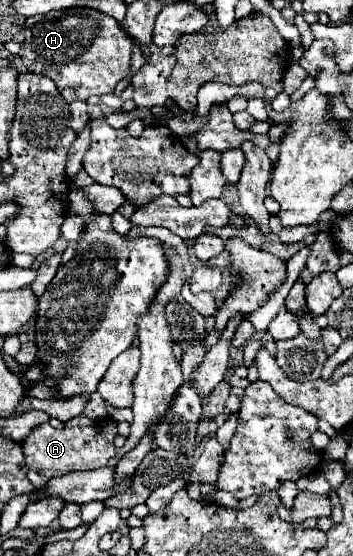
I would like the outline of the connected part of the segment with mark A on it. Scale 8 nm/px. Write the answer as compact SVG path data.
M114 421L72 427L72 429L54 429L50 423L42 423L36 429L32 429L32 433L22 443L26 467L28 467L28 479L36 489L42 489L52 477L60 477L72 471L90 471L104 467L116 455L116 447L114 447L116 435L118 429Z

